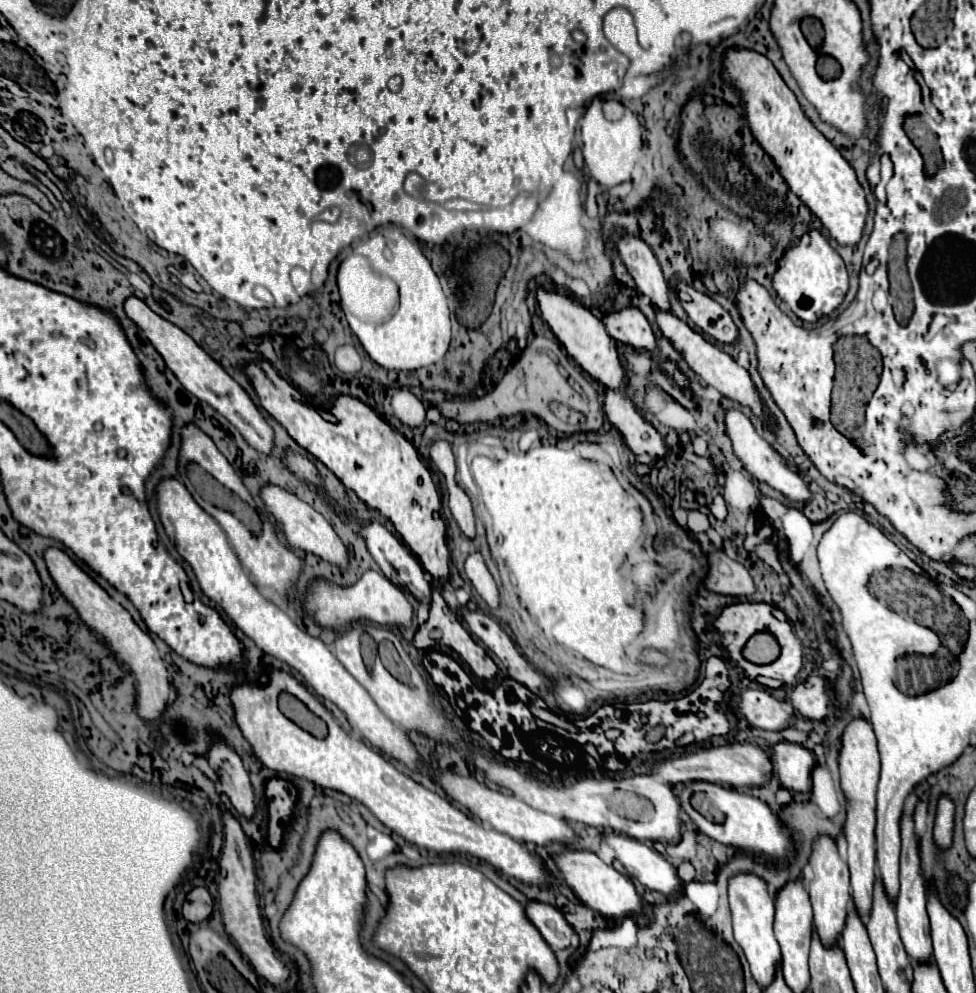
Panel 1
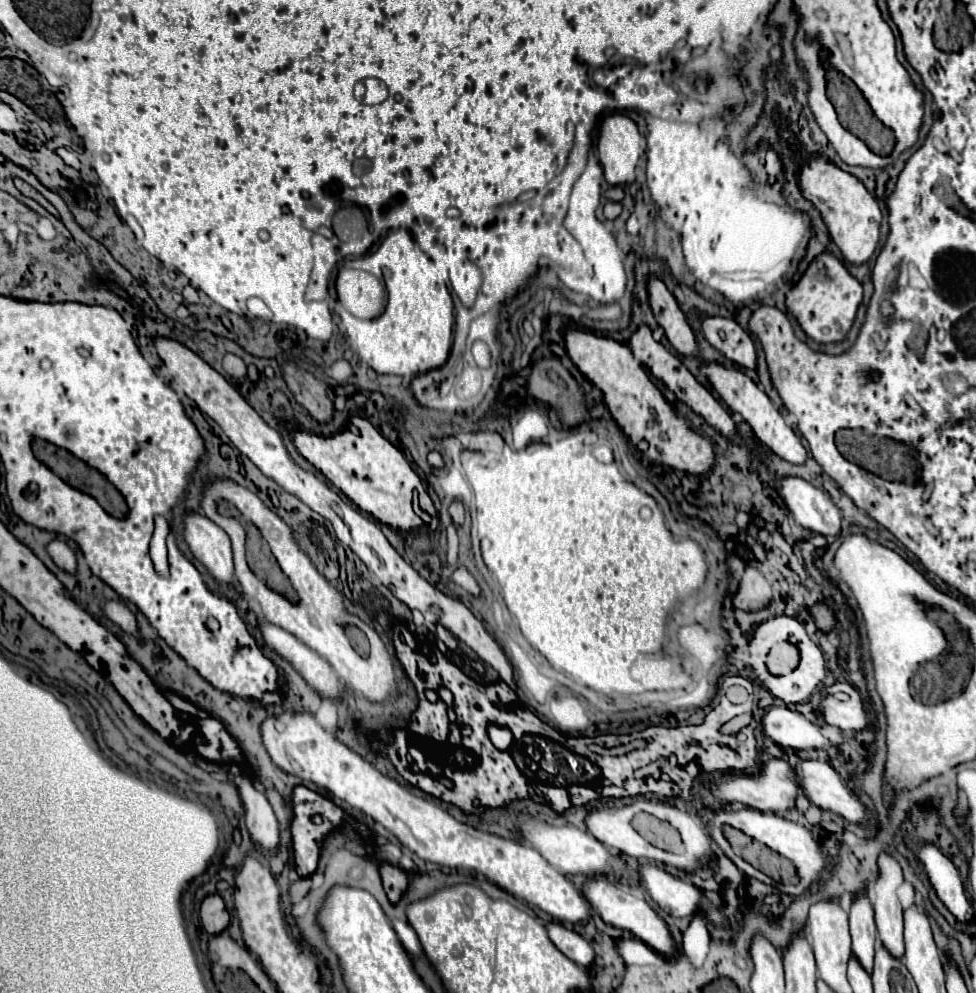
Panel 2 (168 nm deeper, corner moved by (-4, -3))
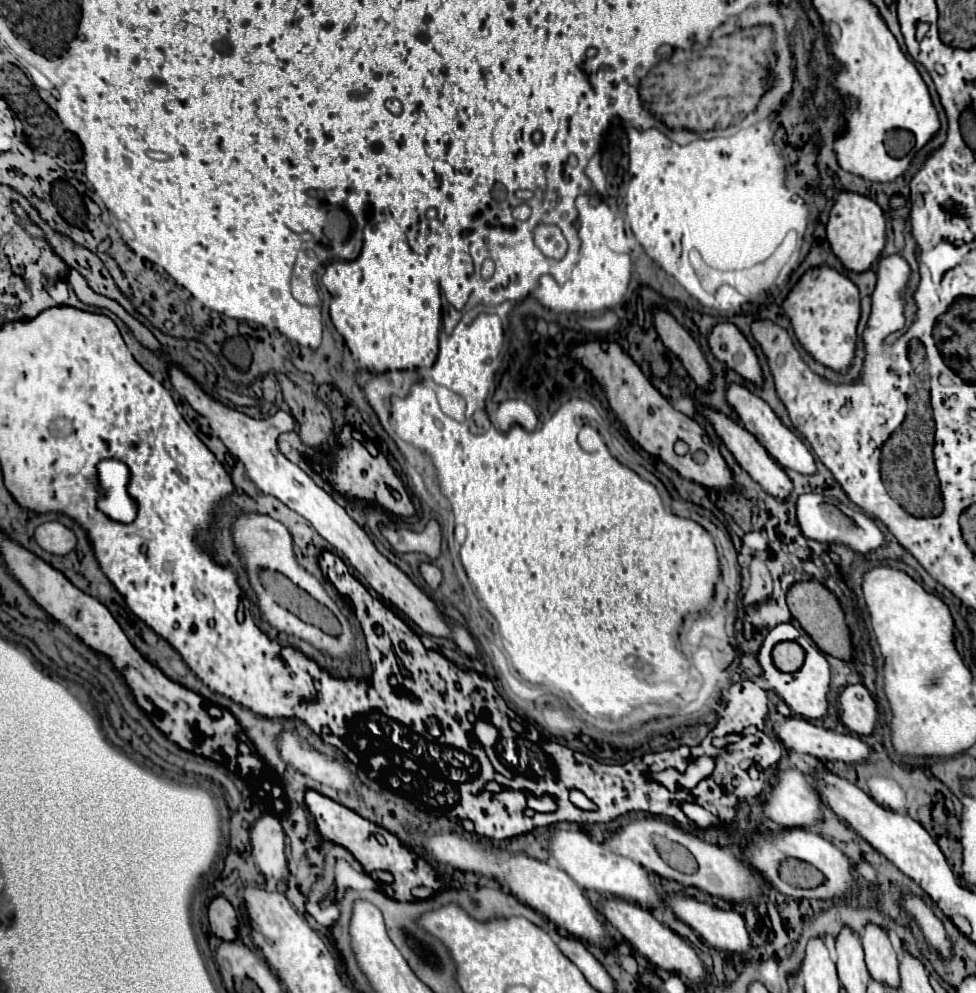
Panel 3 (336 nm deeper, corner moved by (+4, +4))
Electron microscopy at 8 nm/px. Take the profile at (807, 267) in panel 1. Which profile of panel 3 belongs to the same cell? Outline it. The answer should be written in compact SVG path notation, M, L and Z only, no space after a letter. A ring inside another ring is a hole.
M828 265L808 269L784 299L782 309L788 315L798 341L816 361L836 371L844 371L848 367L854 355L860 295L858 287L846 275Z

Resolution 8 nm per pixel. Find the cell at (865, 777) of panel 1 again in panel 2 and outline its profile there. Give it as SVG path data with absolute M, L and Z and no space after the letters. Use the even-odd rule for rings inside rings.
M860 896L850 906L850 938L852 938L852 956L860 962L860 966L872 974L874 964L874 944L876 944L876 924L872 924L872 906L868 904L868 896Z

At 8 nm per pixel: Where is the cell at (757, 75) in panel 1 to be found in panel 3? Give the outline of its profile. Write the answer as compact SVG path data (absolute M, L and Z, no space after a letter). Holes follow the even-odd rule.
M838 191L834 199L834 215L826 225L826 235L832 251L850 271L866 271L882 253L886 233L884 233L884 213L876 201L854 191Z

